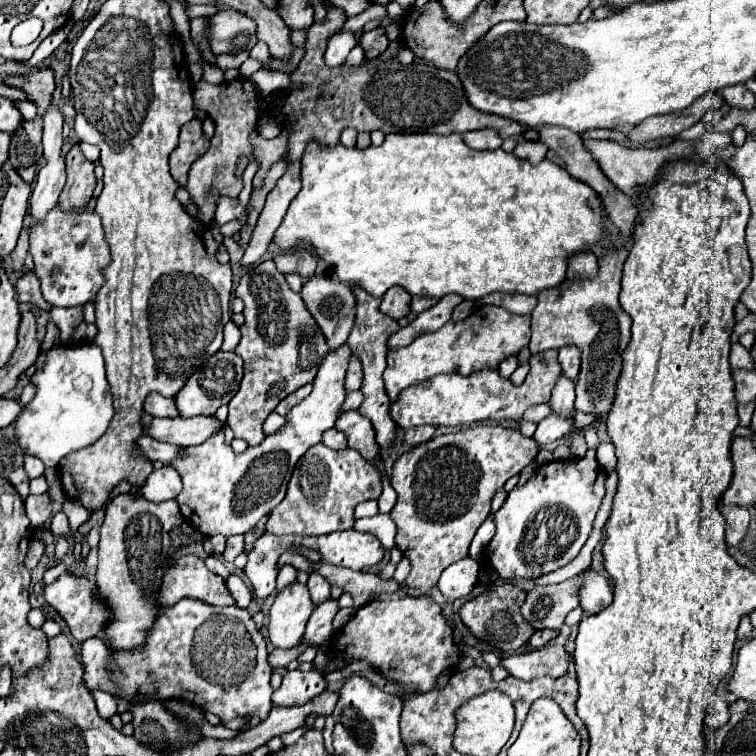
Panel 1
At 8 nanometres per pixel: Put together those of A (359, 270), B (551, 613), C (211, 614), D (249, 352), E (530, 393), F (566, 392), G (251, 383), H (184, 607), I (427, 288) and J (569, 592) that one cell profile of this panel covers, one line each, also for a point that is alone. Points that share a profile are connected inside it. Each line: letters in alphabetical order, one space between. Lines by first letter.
A I
B J
C H
D G
E
F

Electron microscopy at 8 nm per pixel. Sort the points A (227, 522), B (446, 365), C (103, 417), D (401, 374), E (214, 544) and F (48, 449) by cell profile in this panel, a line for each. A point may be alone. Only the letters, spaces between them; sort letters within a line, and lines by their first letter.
A
B D
C F
E

